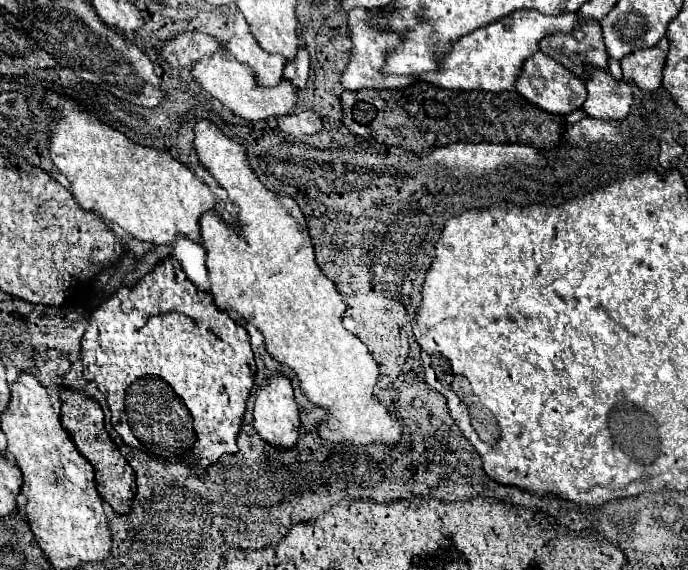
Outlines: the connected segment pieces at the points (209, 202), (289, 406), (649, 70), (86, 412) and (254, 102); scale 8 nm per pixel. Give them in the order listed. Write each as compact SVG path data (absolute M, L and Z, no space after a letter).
M46 93L44 103L48 107L56 107L60 111L60 119L54 125L54 133L50 135L50 157L58 171L70 181L72 195L78 199L78 205L82 209L94 211L98 215L106 215L108 221L120 225L124 231L134 235L140 241L148 241L152 245L174 245L178 235L184 235L196 243L200 243L200 217L206 211L216 211L226 223L232 227L236 225L236 219L228 213L224 213L222 201L208 189L204 181L200 181L188 167L184 167L180 161L170 157L164 151L148 149L134 145L126 135L120 131L104 125L98 121L94 113L84 111L76 101L70 101L68 97Z
M278 375L266 379L266 385L256 391L252 425L268 445L280 449L294 447L298 439L300 419L292 385L286 377Z
M662 39L652 49L636 51L620 61L624 81L634 83L642 91L656 91L662 83L662 69L668 53L668 41Z
M62 389L60 391L60 401L62 401L62 425L66 431L72 435L76 449L82 457L90 461L94 467L94 481L100 497L118 513L124 515L130 511L134 495L136 495L136 475L128 461L120 455L116 443L110 439L110 435L104 429L104 413L100 405L94 399L88 399L76 391Z
M226 49L216 51L212 59L202 59L192 67L192 77L200 85L202 91L210 93L214 99L218 99L222 105L226 105L234 115L248 119L248 121L260 121L268 117L288 115L296 109L298 103L298 89L292 87L292 83L280 83L276 87L256 87L256 77L248 67L242 63L236 63L232 55L228 55Z

